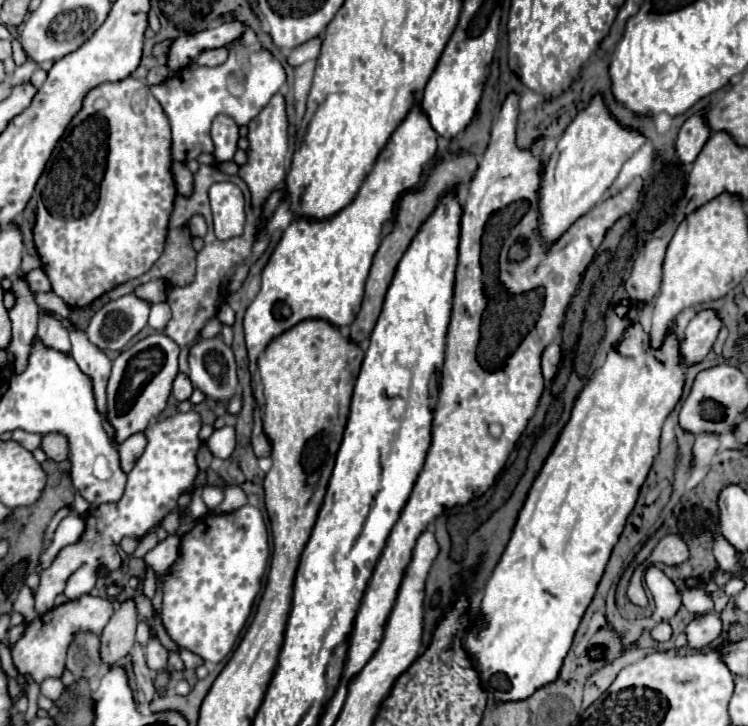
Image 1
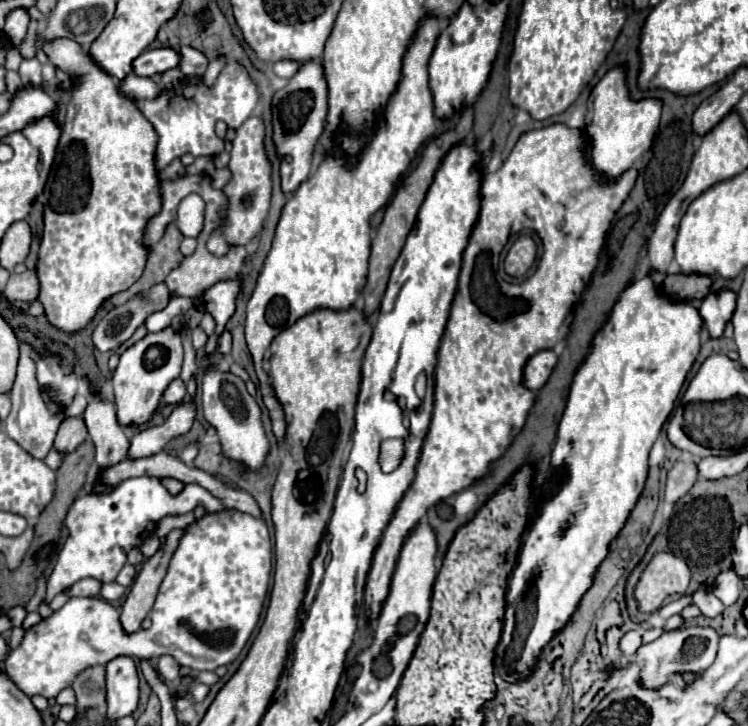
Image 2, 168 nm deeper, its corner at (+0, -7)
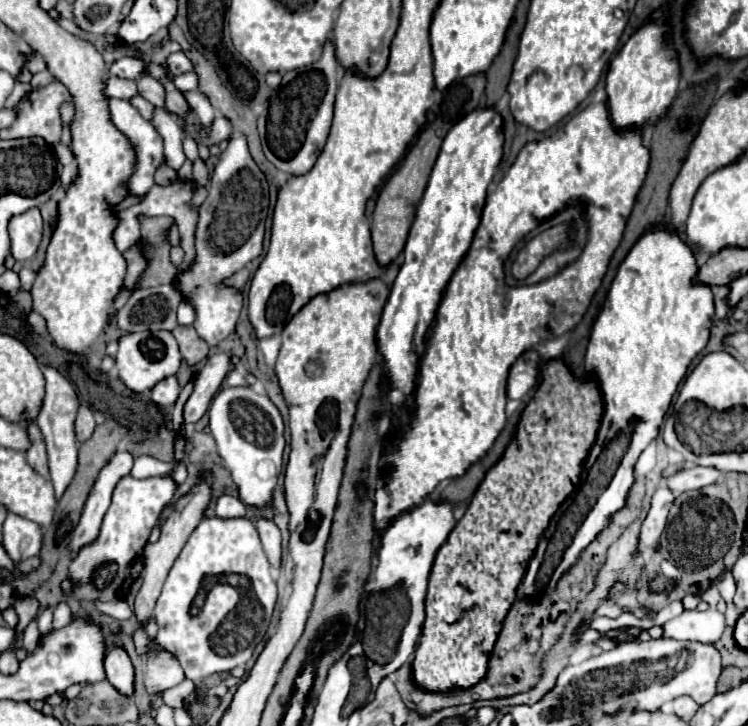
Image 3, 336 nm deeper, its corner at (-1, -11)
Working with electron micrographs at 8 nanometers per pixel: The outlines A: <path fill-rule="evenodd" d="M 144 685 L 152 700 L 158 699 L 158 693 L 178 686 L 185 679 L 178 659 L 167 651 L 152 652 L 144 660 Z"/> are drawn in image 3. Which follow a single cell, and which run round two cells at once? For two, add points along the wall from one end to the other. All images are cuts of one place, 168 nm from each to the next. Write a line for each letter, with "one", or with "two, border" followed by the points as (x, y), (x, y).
A: one

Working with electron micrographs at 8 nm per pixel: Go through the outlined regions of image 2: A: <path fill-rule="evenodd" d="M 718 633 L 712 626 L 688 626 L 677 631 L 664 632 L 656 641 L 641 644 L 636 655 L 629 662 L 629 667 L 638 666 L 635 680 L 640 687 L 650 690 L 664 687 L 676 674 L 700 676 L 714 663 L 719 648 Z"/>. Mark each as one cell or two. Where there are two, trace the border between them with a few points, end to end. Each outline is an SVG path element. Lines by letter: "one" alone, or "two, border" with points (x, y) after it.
A: one

